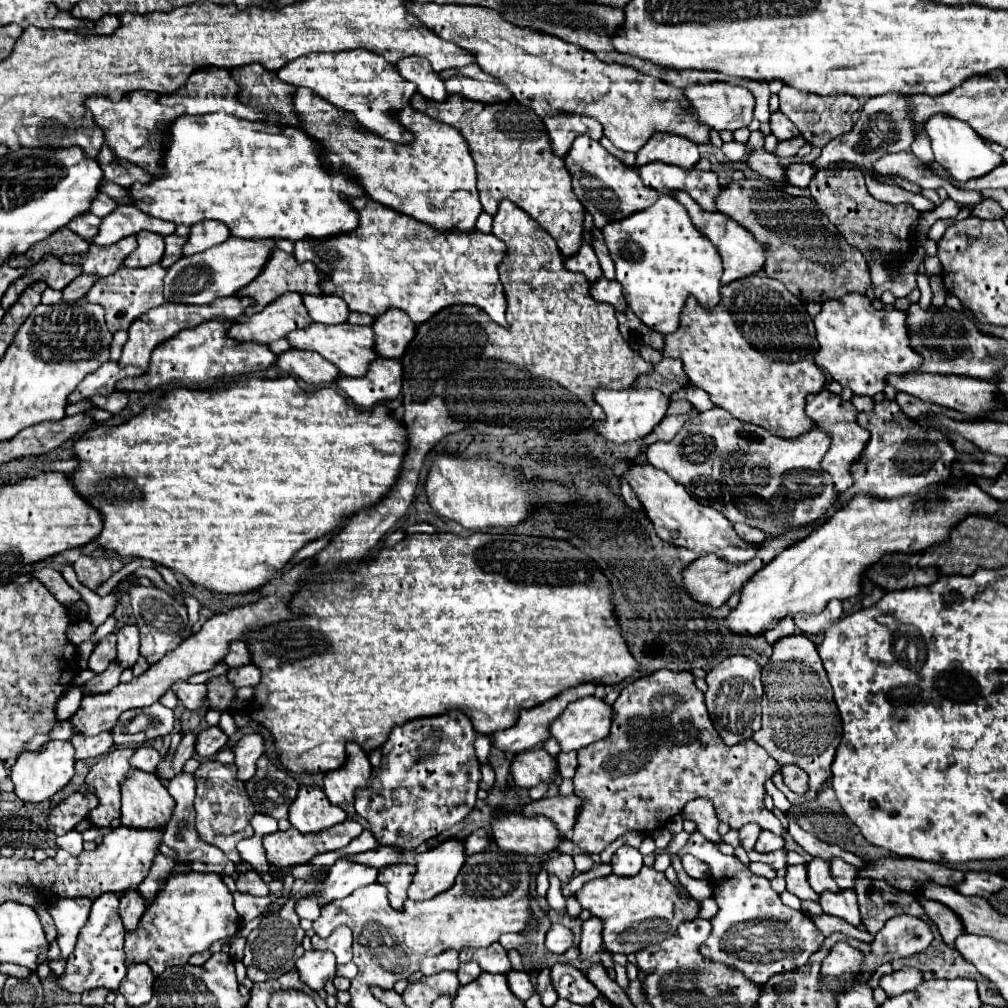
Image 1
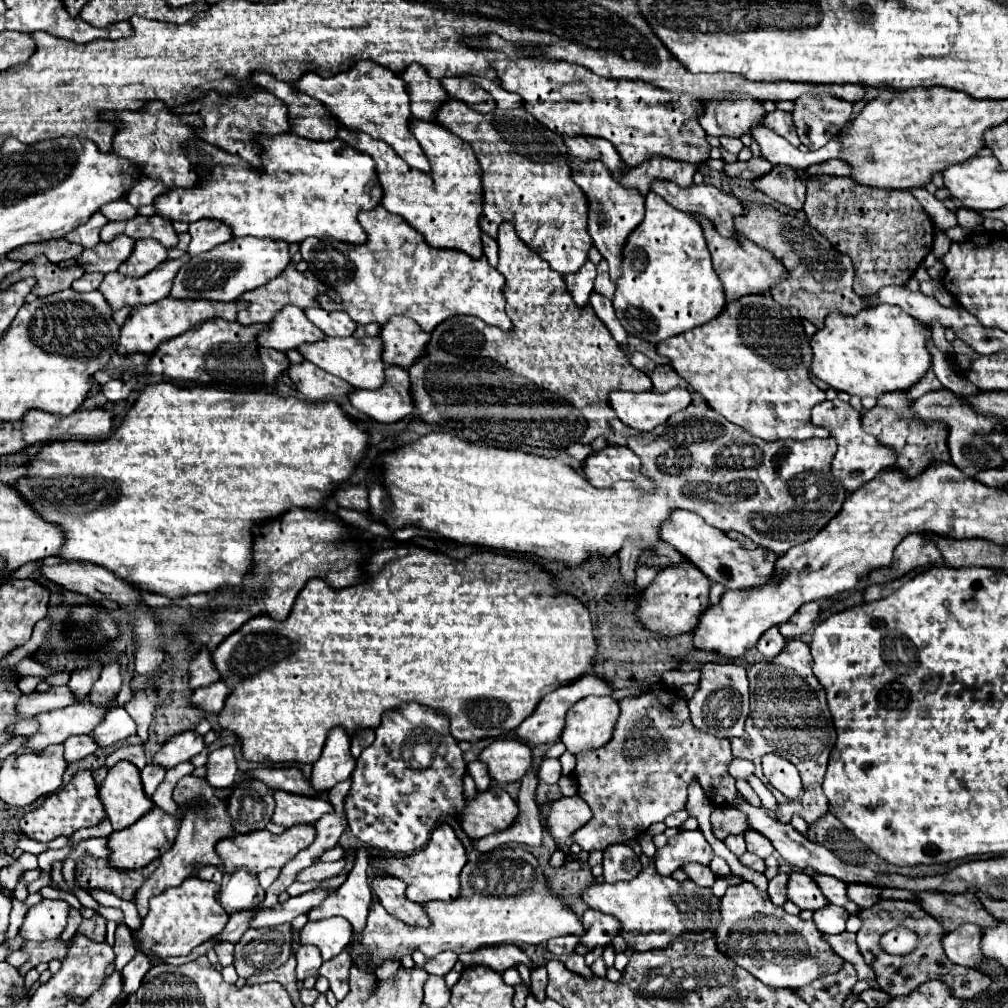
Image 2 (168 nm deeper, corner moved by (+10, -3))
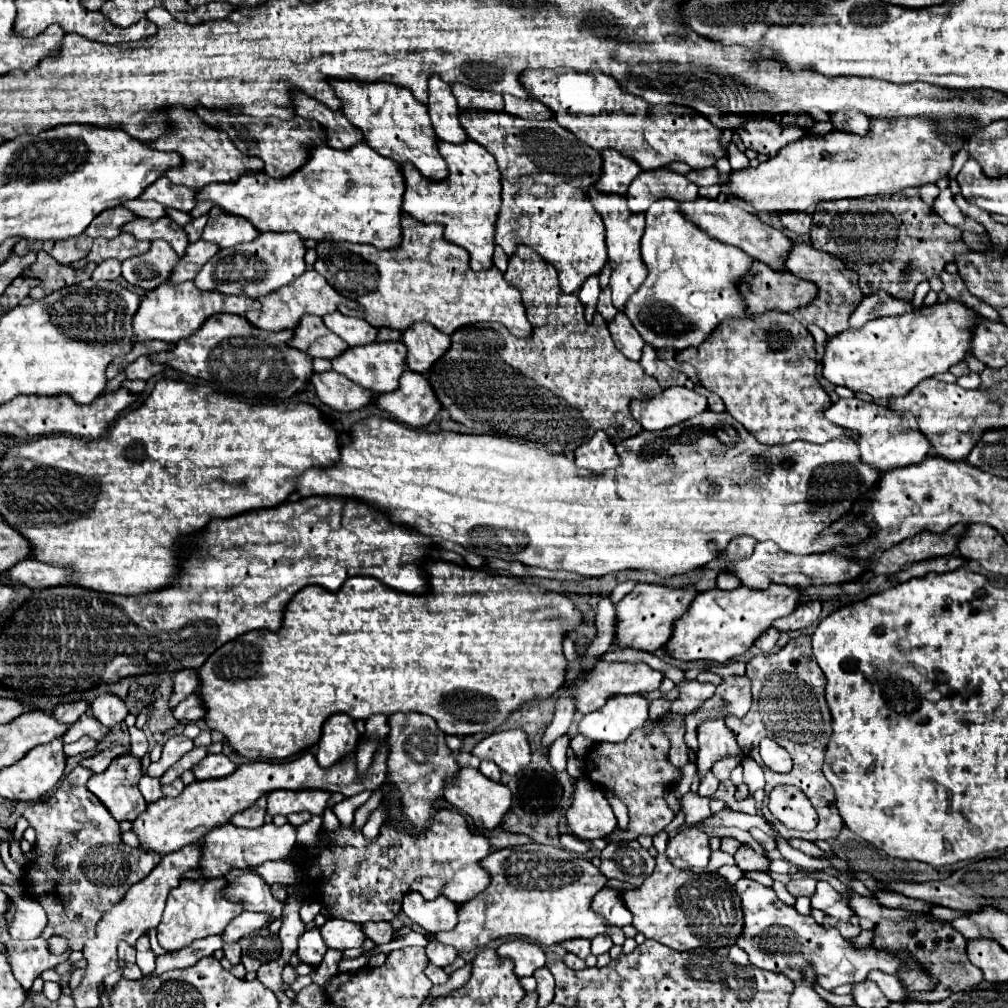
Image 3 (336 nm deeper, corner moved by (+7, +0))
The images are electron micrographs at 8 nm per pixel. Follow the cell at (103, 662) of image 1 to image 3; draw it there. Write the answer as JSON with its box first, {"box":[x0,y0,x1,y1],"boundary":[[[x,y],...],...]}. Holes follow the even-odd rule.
{"box":[53,700,89,724],"boundary":[[[75,700],[75,702],[63,702],[59,704],[53,714],[57,718],[61,718],[61,722],[67,722],[67,724],[73,724],[75,720],[79,720],[81,714],[85,714],[89,708],[89,702],[87,700]]]}

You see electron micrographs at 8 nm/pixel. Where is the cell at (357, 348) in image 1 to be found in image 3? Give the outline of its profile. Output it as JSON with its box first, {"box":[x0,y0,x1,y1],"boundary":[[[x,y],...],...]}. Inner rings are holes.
{"box":[331,342,405,394],"boundary":[[[371,342],[365,346],[351,346],[331,360],[335,372],[347,376],[355,384],[373,390],[375,394],[393,392],[399,386],[399,376],[405,370],[405,346],[403,342]]]}

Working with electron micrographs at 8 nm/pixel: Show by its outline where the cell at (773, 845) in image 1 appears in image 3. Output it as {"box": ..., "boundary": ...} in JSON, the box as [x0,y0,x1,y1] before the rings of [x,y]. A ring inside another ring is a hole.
{"box":[749,828,777,852],"boundary":[[[751,828],[749,830],[749,834],[767,850],[767,852],[771,852],[771,850],[775,850],[777,846],[775,846],[775,840],[771,838],[771,836],[767,836],[763,830],[759,830],[759,828]]]}

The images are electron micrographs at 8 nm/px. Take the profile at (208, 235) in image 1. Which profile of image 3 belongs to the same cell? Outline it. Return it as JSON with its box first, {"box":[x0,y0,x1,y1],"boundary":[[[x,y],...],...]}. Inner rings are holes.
{"box":[201,206,259,248],"boundary":[[[215,206],[209,210],[209,220],[203,228],[201,238],[205,242],[213,242],[219,248],[235,246],[241,242],[251,242],[259,232],[247,222],[245,218],[235,218],[229,214],[223,214],[223,210],[215,210]]]}

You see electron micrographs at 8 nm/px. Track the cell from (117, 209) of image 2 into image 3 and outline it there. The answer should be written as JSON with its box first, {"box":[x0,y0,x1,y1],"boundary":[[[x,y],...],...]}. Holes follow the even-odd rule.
{"box":[123,198,165,220],"boundary":[[[135,198],[135,202],[123,202],[123,208],[131,210],[137,218],[151,218],[157,220],[161,216],[165,216],[165,206],[159,202],[143,202],[139,198]]]}

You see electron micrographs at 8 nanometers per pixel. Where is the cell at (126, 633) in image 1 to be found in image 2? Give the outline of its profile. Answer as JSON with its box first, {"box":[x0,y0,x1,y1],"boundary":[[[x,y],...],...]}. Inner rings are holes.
{"box":[88,663,122,705],"boundary":[[[110,663],[102,669],[100,679],[94,683],[94,689],[88,697],[88,701],[92,705],[110,705],[122,687],[122,677],[120,677],[120,665],[118,663]]]}

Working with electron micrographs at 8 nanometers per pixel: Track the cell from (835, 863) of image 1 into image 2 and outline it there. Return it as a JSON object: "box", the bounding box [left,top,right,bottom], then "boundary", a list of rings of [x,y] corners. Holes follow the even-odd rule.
{"box":[848,885,882,907],"boundary":[[[848,885],[848,897],[852,897],[852,901],[860,907],[872,907],[876,905],[876,901],[882,899],[880,889],[870,887],[870,885]]]}

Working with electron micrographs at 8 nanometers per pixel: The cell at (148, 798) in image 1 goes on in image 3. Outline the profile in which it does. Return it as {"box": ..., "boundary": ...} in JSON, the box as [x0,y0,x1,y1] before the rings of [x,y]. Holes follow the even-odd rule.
{"box":[87,754,147,822],"boundary":[[[125,754],[117,756],[105,772],[93,774],[87,786],[117,822],[133,822],[147,808],[147,802],[137,788],[141,776],[141,760],[133,754]]]}

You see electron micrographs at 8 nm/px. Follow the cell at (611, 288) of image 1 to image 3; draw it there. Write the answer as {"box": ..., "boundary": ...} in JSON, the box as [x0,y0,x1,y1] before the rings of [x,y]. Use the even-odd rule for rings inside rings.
{"box":[607,312,645,360],"boundary":[[[617,312],[613,320],[607,322],[609,332],[613,336],[615,346],[629,358],[629,360],[639,360],[641,358],[641,350],[645,346],[645,342],[639,338],[637,330],[631,326],[631,322],[627,320],[627,316],[623,312]]]}

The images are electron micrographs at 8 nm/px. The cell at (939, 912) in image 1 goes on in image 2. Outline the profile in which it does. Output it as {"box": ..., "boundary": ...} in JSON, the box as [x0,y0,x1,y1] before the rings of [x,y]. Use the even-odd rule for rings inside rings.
{"box":[942,925,986,969],"boundary":[[[962,925],[954,933],[946,933],[942,937],[944,951],[952,963],[980,969],[980,961],[986,961],[984,953],[980,953],[980,933],[984,933],[976,925]]]}

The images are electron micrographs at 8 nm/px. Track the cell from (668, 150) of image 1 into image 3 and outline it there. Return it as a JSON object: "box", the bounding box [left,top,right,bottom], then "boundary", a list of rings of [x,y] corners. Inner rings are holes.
{"box":[627,168,697,212],"boundary":[[[659,168],[639,174],[627,190],[629,210],[633,212],[647,212],[647,208],[659,198],[697,198],[697,186],[687,180],[685,174]]]}

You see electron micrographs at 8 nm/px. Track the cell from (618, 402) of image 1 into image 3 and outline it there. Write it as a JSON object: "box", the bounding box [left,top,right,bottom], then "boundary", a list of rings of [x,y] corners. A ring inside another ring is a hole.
{"box":[629,386,707,430],"boundary":[[[673,386],[659,396],[631,400],[629,410],[645,430],[663,430],[707,410],[707,398],[695,390]]]}

